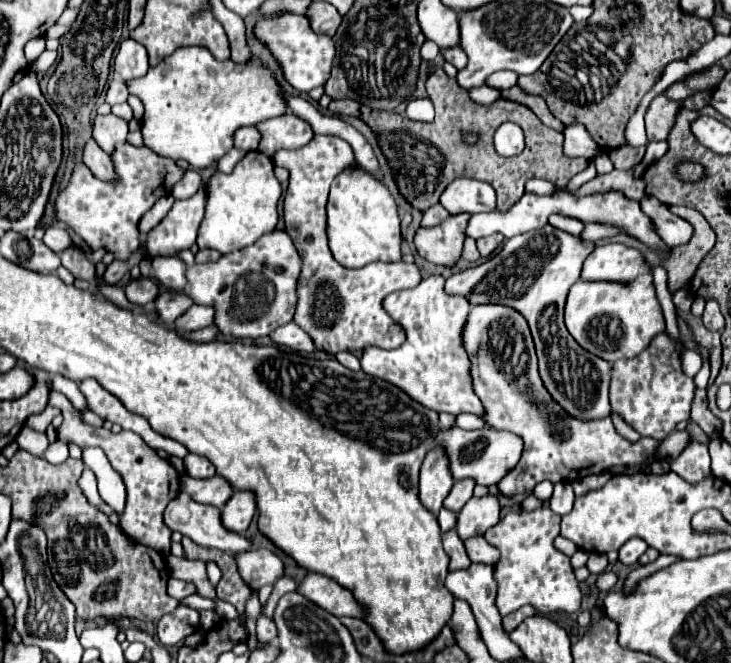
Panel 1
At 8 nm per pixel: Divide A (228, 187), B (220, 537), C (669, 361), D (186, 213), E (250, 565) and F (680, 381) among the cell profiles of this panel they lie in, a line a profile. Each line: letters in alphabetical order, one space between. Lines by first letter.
A
B
C F
D
E

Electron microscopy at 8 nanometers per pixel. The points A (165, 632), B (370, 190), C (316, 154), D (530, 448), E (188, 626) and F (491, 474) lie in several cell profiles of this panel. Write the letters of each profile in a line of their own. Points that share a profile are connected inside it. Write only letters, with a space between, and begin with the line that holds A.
A E
B
C
D
F

